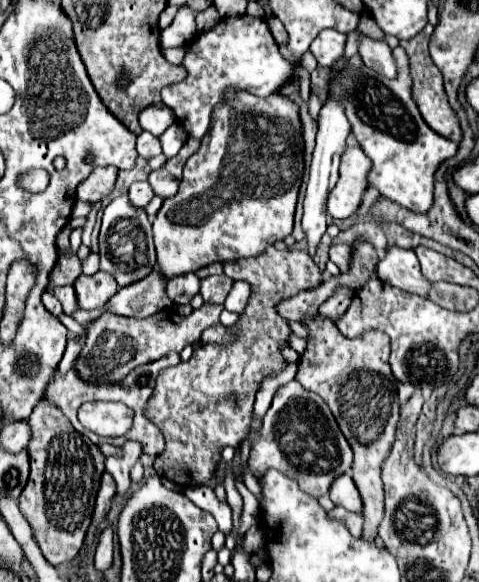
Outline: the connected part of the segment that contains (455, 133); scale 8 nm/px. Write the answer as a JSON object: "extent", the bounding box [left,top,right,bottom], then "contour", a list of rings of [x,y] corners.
{"extent":[400,25,462,143],"contour":[[[426,25],[424,31],[420,31],[420,35],[408,39],[408,41],[400,41],[400,45],[408,51],[408,55],[412,57],[412,79],[414,79],[414,101],[424,117],[424,121],[428,123],[428,127],[432,131],[436,131],[438,135],[454,141],[454,143],[460,143],[462,141],[462,129],[460,129],[460,121],[458,121],[458,115],[456,111],[450,107],[448,103],[448,97],[446,97],[446,91],[442,87],[442,73],[438,71],[438,67],[432,63],[430,59],[430,53],[428,53],[428,43],[430,43],[430,35],[432,35],[432,25]]]}

